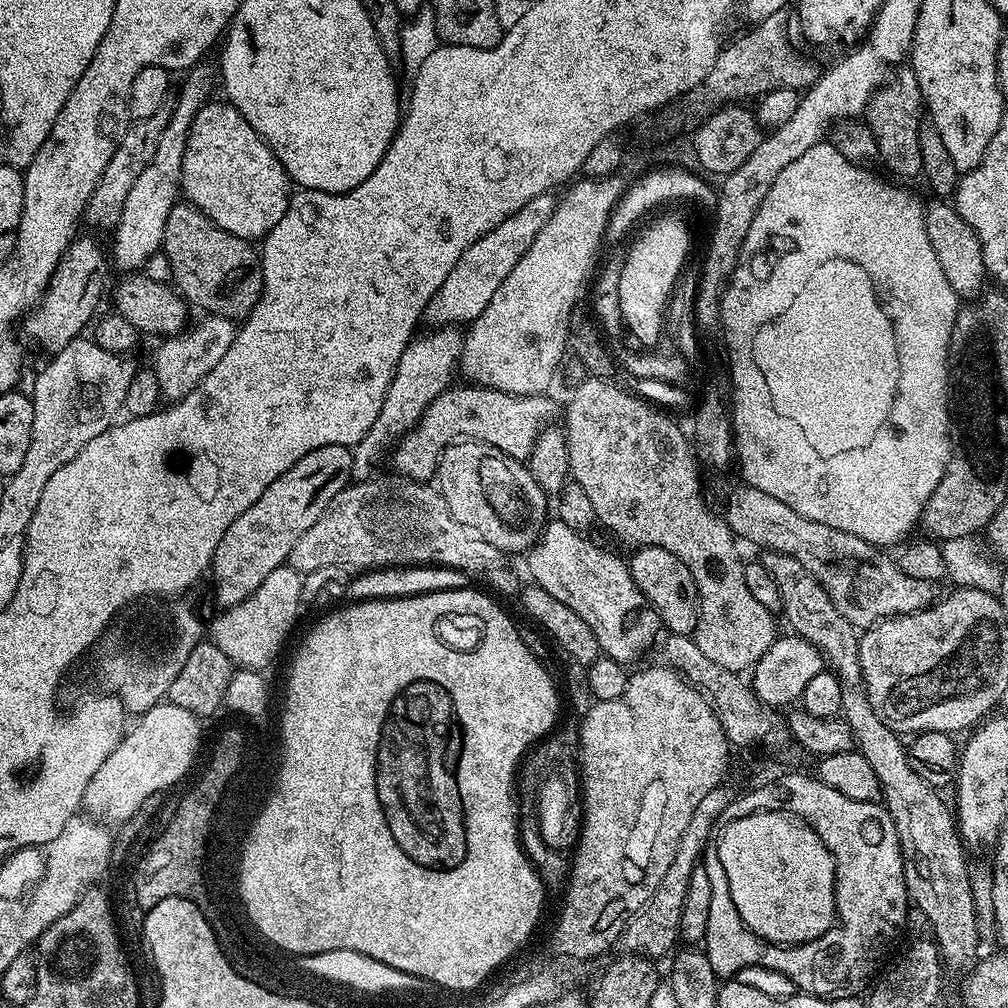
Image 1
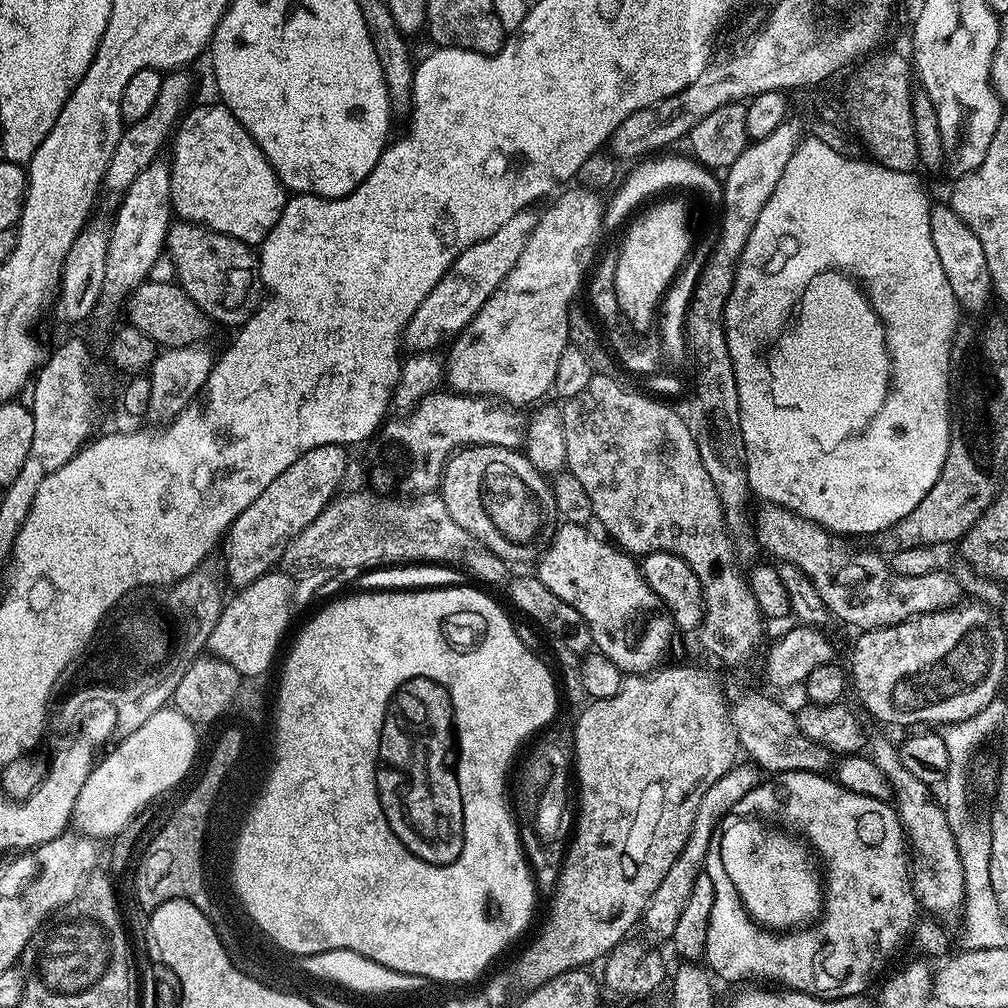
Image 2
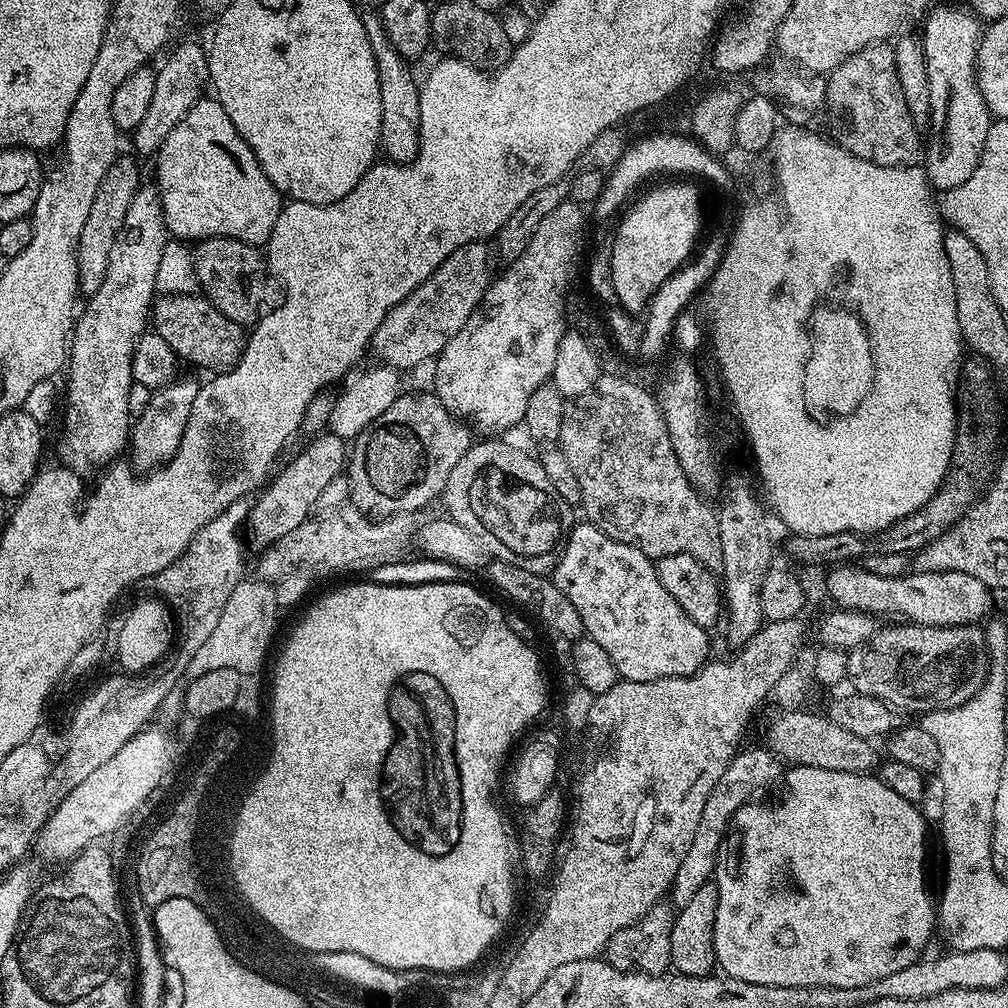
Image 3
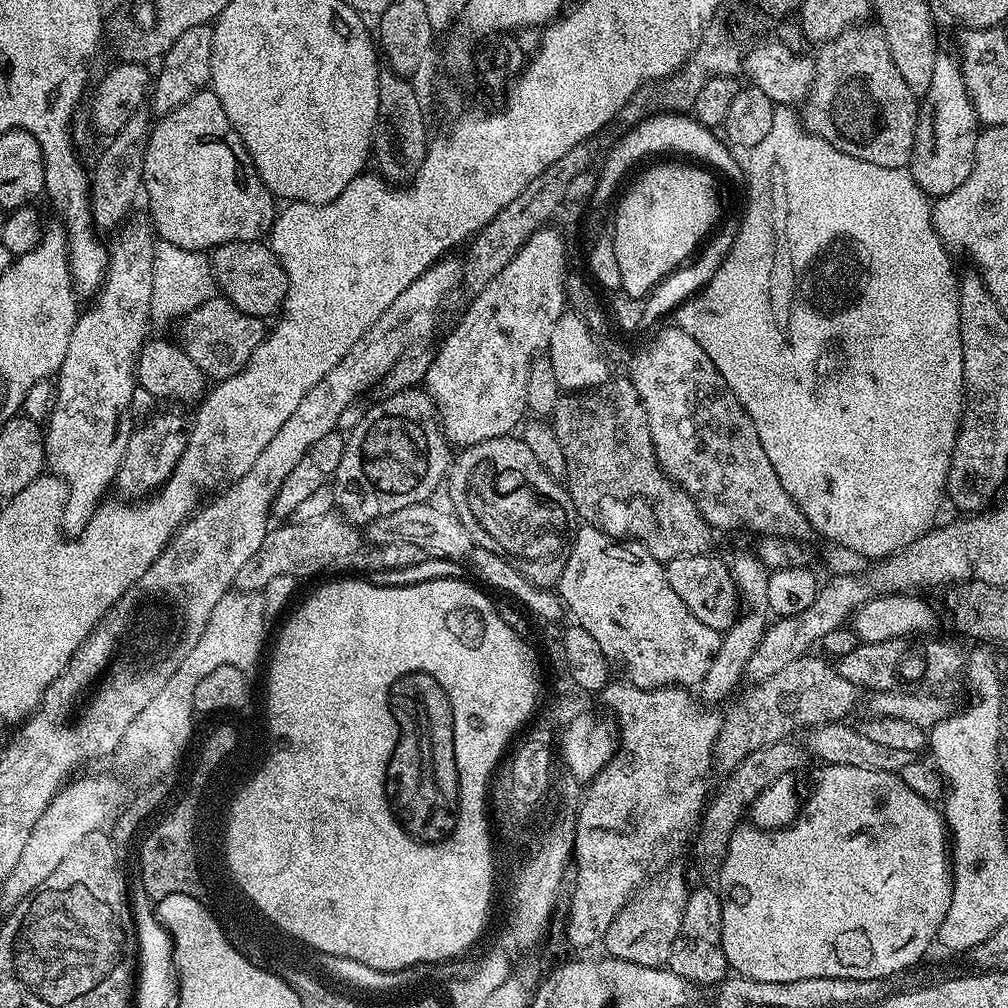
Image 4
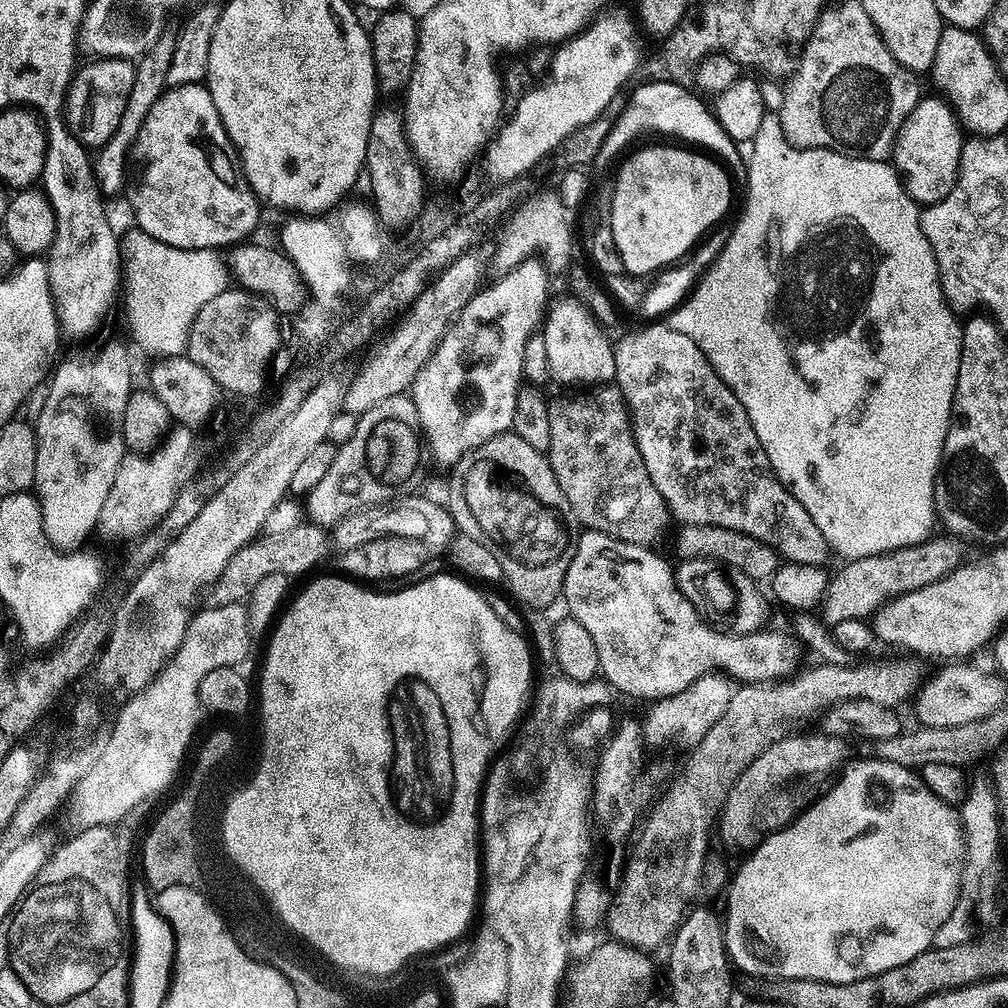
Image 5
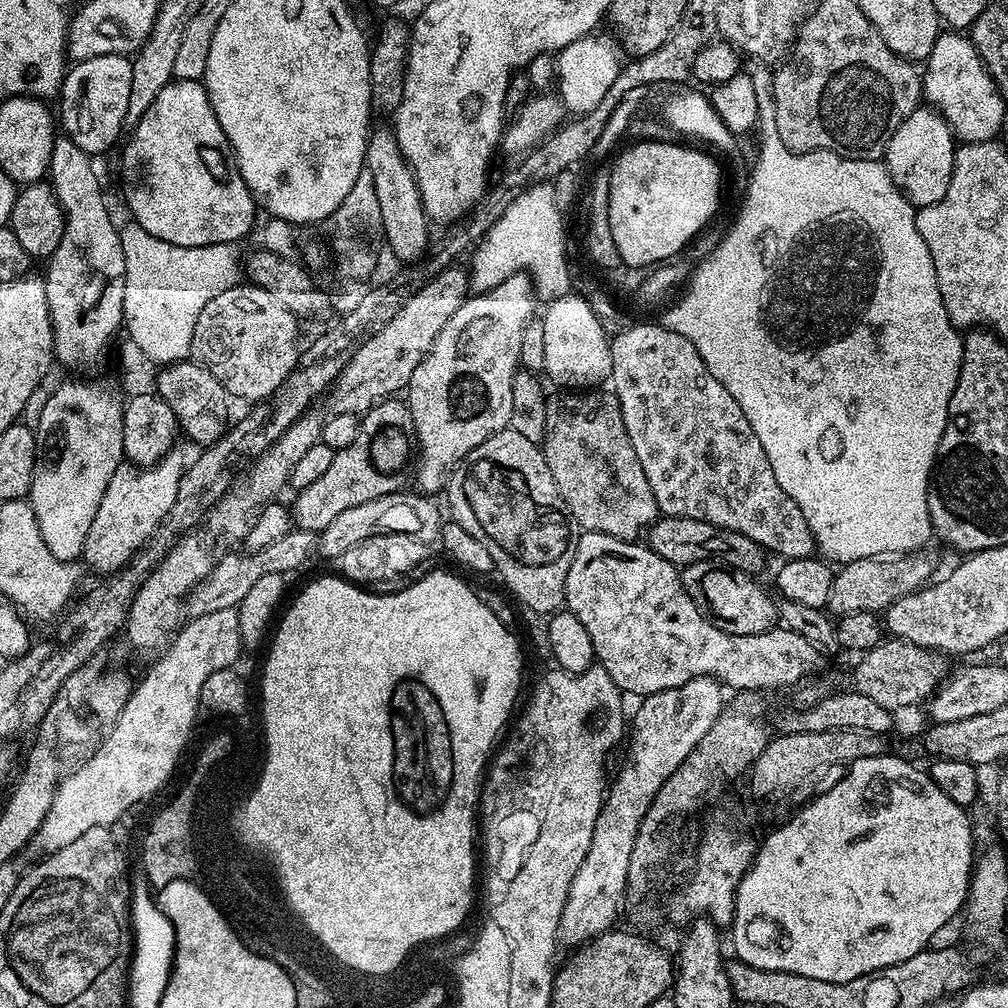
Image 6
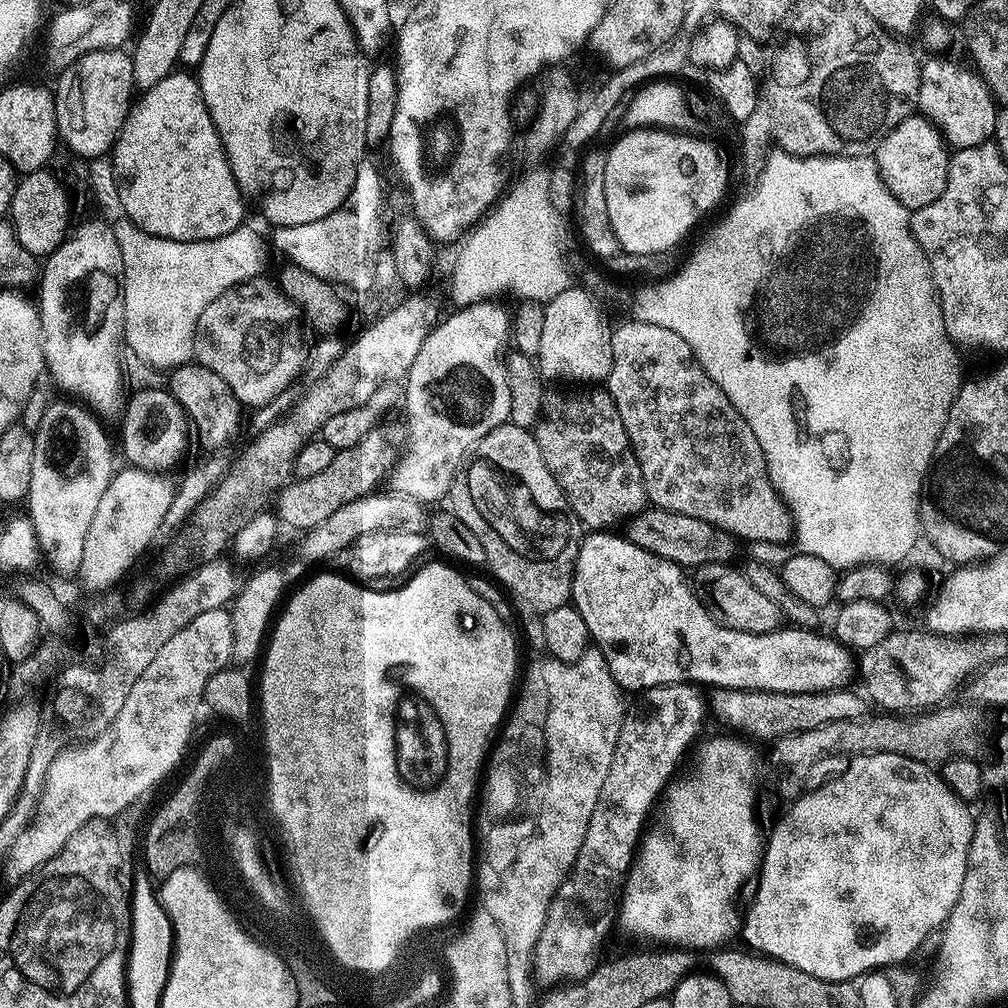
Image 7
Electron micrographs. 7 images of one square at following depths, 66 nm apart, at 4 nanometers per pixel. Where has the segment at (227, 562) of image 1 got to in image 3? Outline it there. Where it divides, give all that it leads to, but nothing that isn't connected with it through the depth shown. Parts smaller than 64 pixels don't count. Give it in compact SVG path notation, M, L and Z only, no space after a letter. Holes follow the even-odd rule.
M331 430L313 436L316 437L276 477L273 475L263 485L262 491L255 497L257 500L251 501L246 528L247 531L252 531L252 544L256 550L269 548L274 542L278 542L278 538L286 538L290 530L298 530L298 526L302 526L302 522L313 515L322 490L345 471L350 455L345 437L335 436Z

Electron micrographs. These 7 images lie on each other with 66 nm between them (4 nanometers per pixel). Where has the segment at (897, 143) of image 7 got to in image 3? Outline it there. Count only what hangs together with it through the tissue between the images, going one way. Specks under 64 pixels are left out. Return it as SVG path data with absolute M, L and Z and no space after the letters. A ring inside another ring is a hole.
M944 4L941 8L933 7L923 17L923 20L922 43L926 54L926 74L930 76L930 110L932 111L930 133L932 132L932 137L929 140L927 137L926 147L922 152L922 167L929 185L945 193L951 188L962 186L962 182L966 182L966 178L974 174L974 166L978 166L978 158L984 149L986 134L993 122L993 117L984 104L976 81L976 51L980 45L982 24L969 9L963 6L955 8L952 4Z

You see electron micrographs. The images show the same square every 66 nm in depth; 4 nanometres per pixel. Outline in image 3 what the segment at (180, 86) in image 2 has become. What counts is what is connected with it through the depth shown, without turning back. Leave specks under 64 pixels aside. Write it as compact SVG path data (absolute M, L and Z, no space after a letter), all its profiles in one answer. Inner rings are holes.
M192 40L178 44L163 57L164 65L155 69L154 98L150 98L150 110L146 110L142 122L138 122L138 126L131 133L133 146L144 156L151 157L159 152L166 134L170 134L170 130L174 130L174 126L182 122L185 114L205 95L210 84L205 45L195 44Z

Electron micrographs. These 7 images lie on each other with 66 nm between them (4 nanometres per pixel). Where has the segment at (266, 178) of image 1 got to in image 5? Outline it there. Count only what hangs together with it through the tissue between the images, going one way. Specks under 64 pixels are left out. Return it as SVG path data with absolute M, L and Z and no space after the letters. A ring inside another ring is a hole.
M203 83L183 84L178 88L164 91L158 98L158 102L154 102L154 106L150 106L150 114L146 114L146 122L142 122L142 130L138 134L130 156L134 161L134 180L136 176L136 185L132 188L132 212L136 215L135 227L141 232L150 234L150 238L158 238L158 242L182 250L202 250L203 248L224 250L229 246L247 241L251 237L248 235L259 226L262 201L250 186L238 150L234 146L234 142L230 142L230 134L226 134L226 126L222 126L222 118L218 118L218 106L214 106L214 98L210 98L207 87Z

